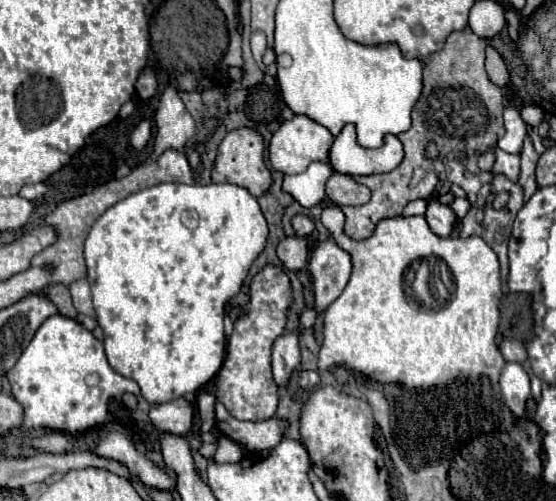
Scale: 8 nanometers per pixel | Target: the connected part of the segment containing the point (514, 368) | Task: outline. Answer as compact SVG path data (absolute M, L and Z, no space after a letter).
M507 362L501 374L501 394L509 410L517 416L523 416L525 402L529 396L529 376L517 362Z

